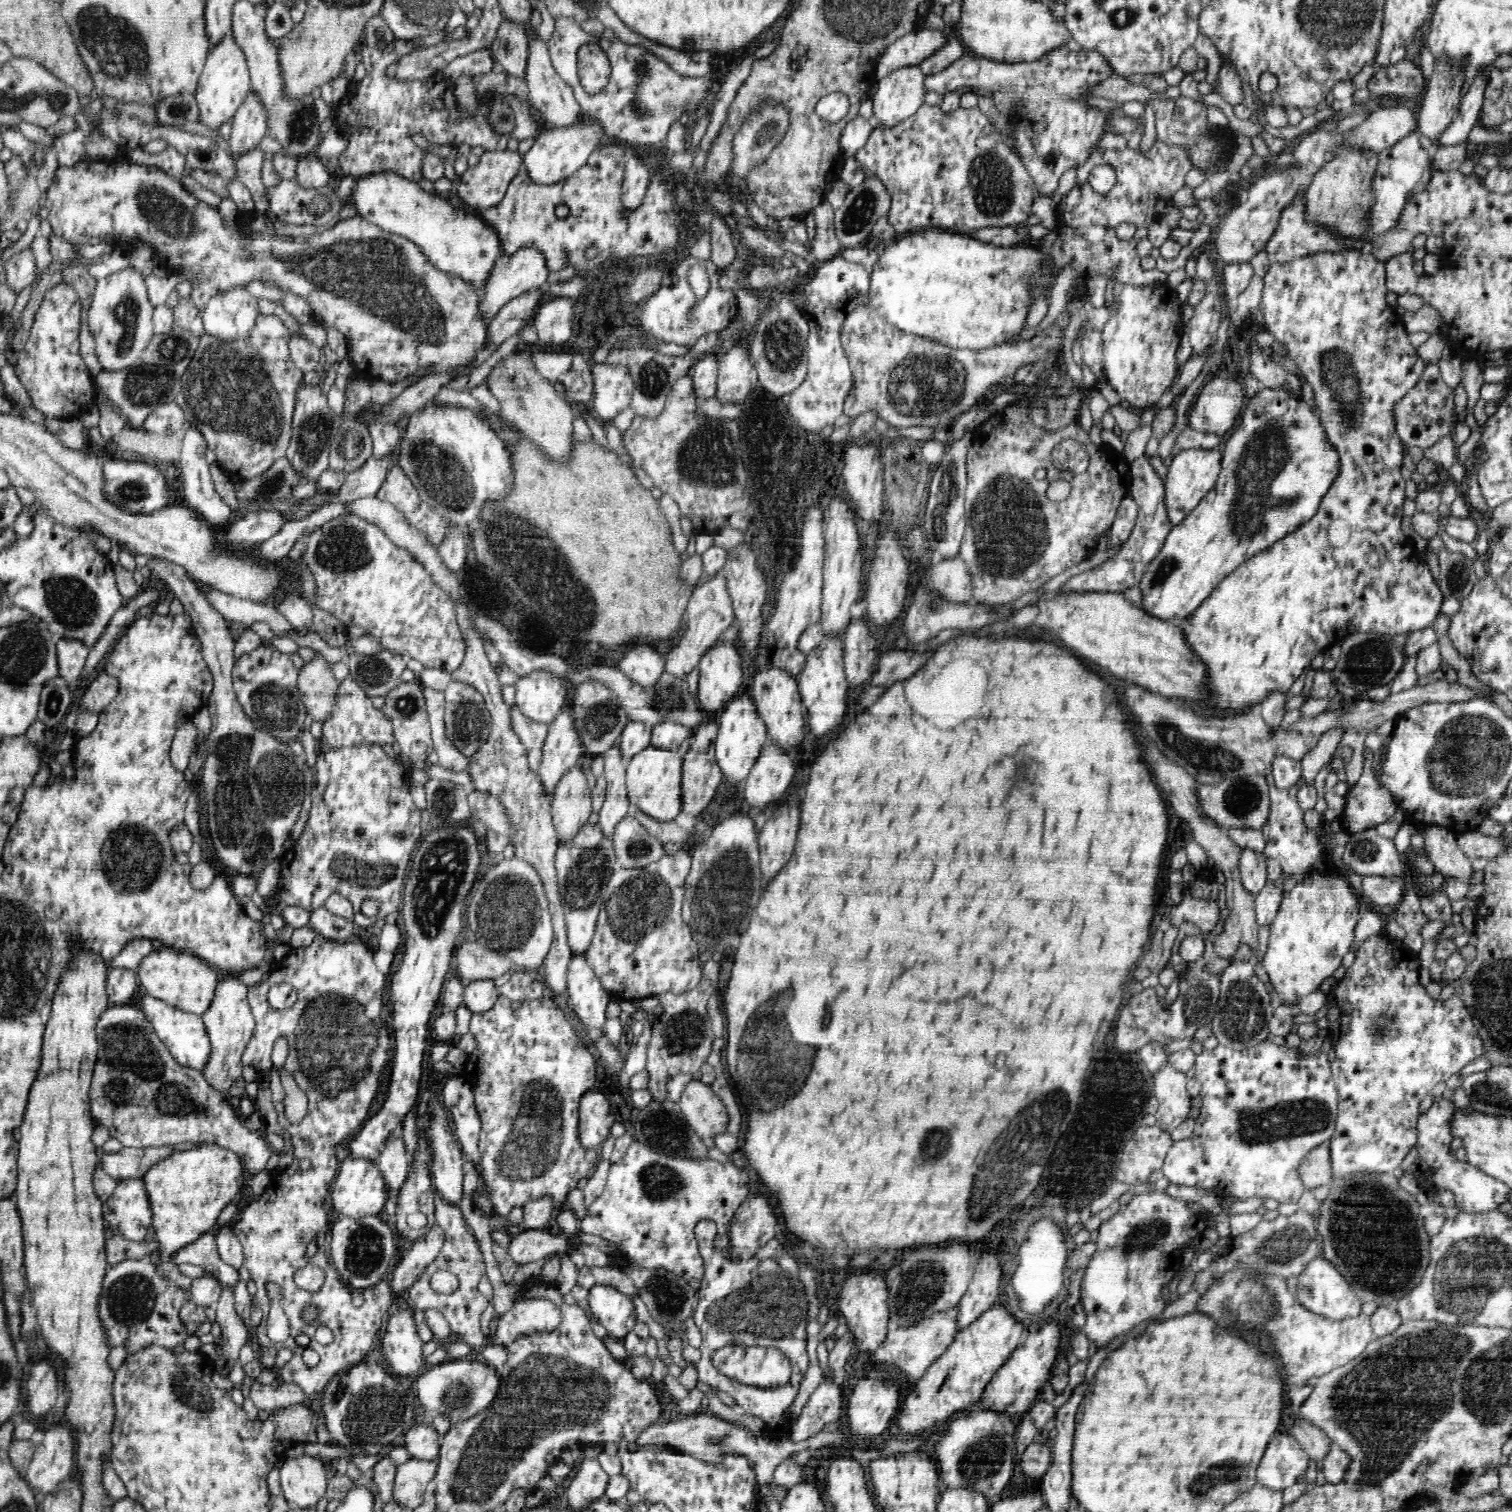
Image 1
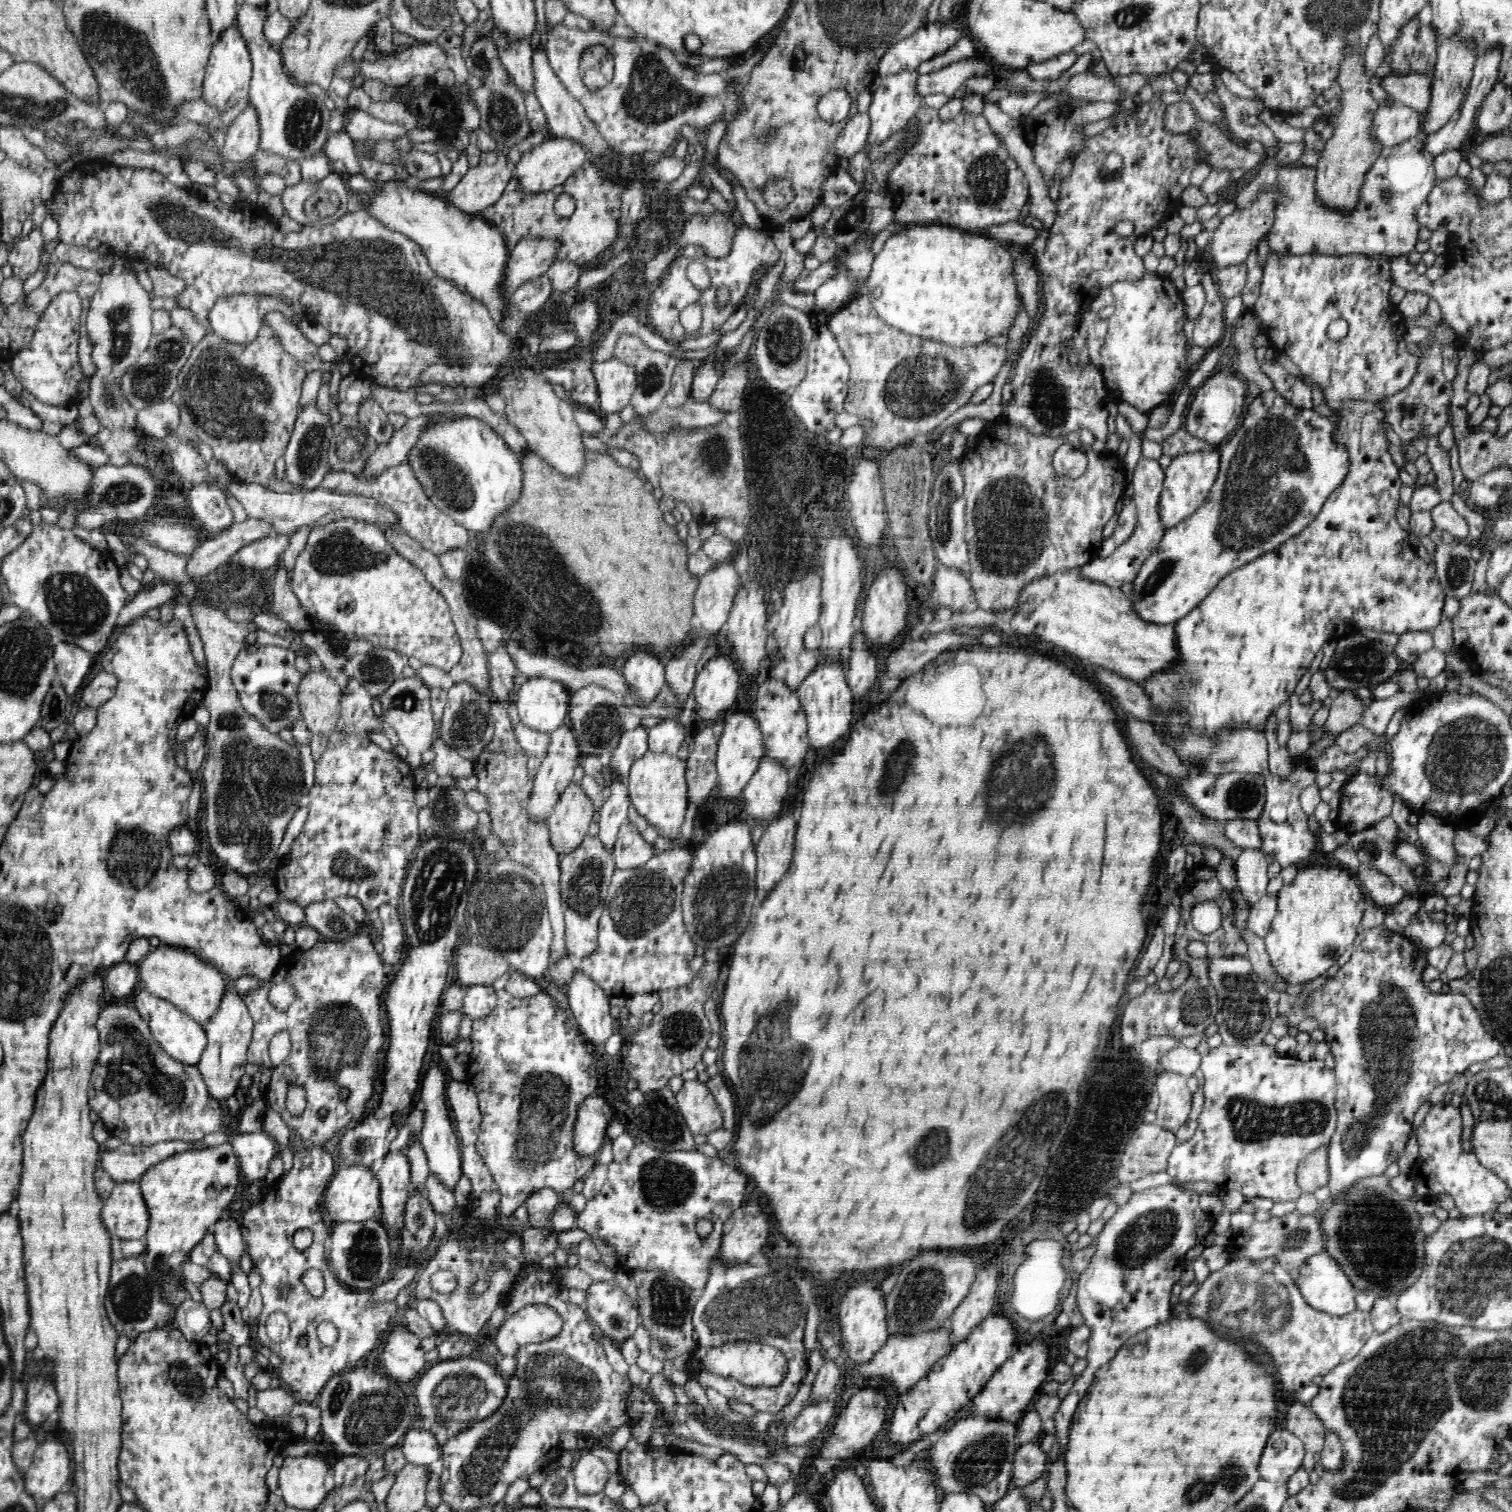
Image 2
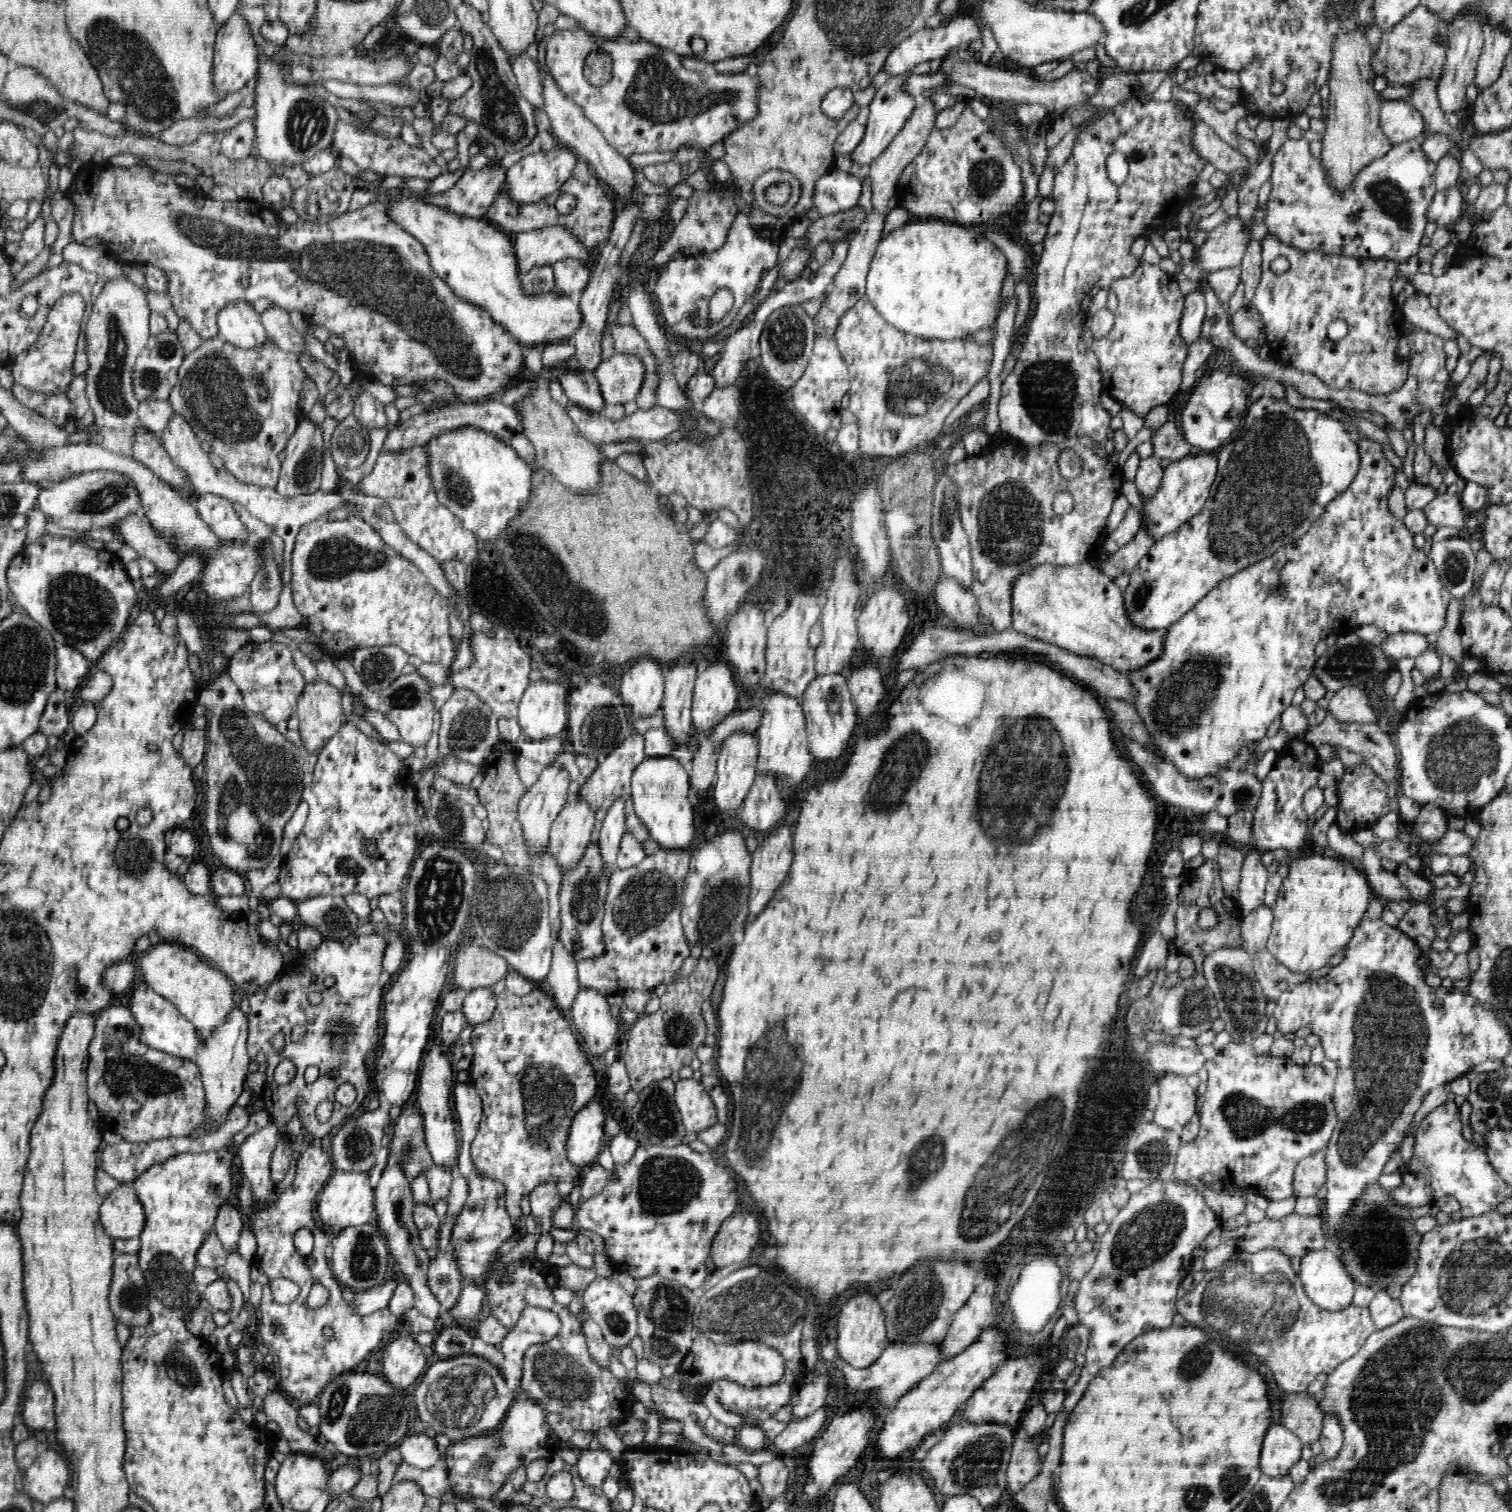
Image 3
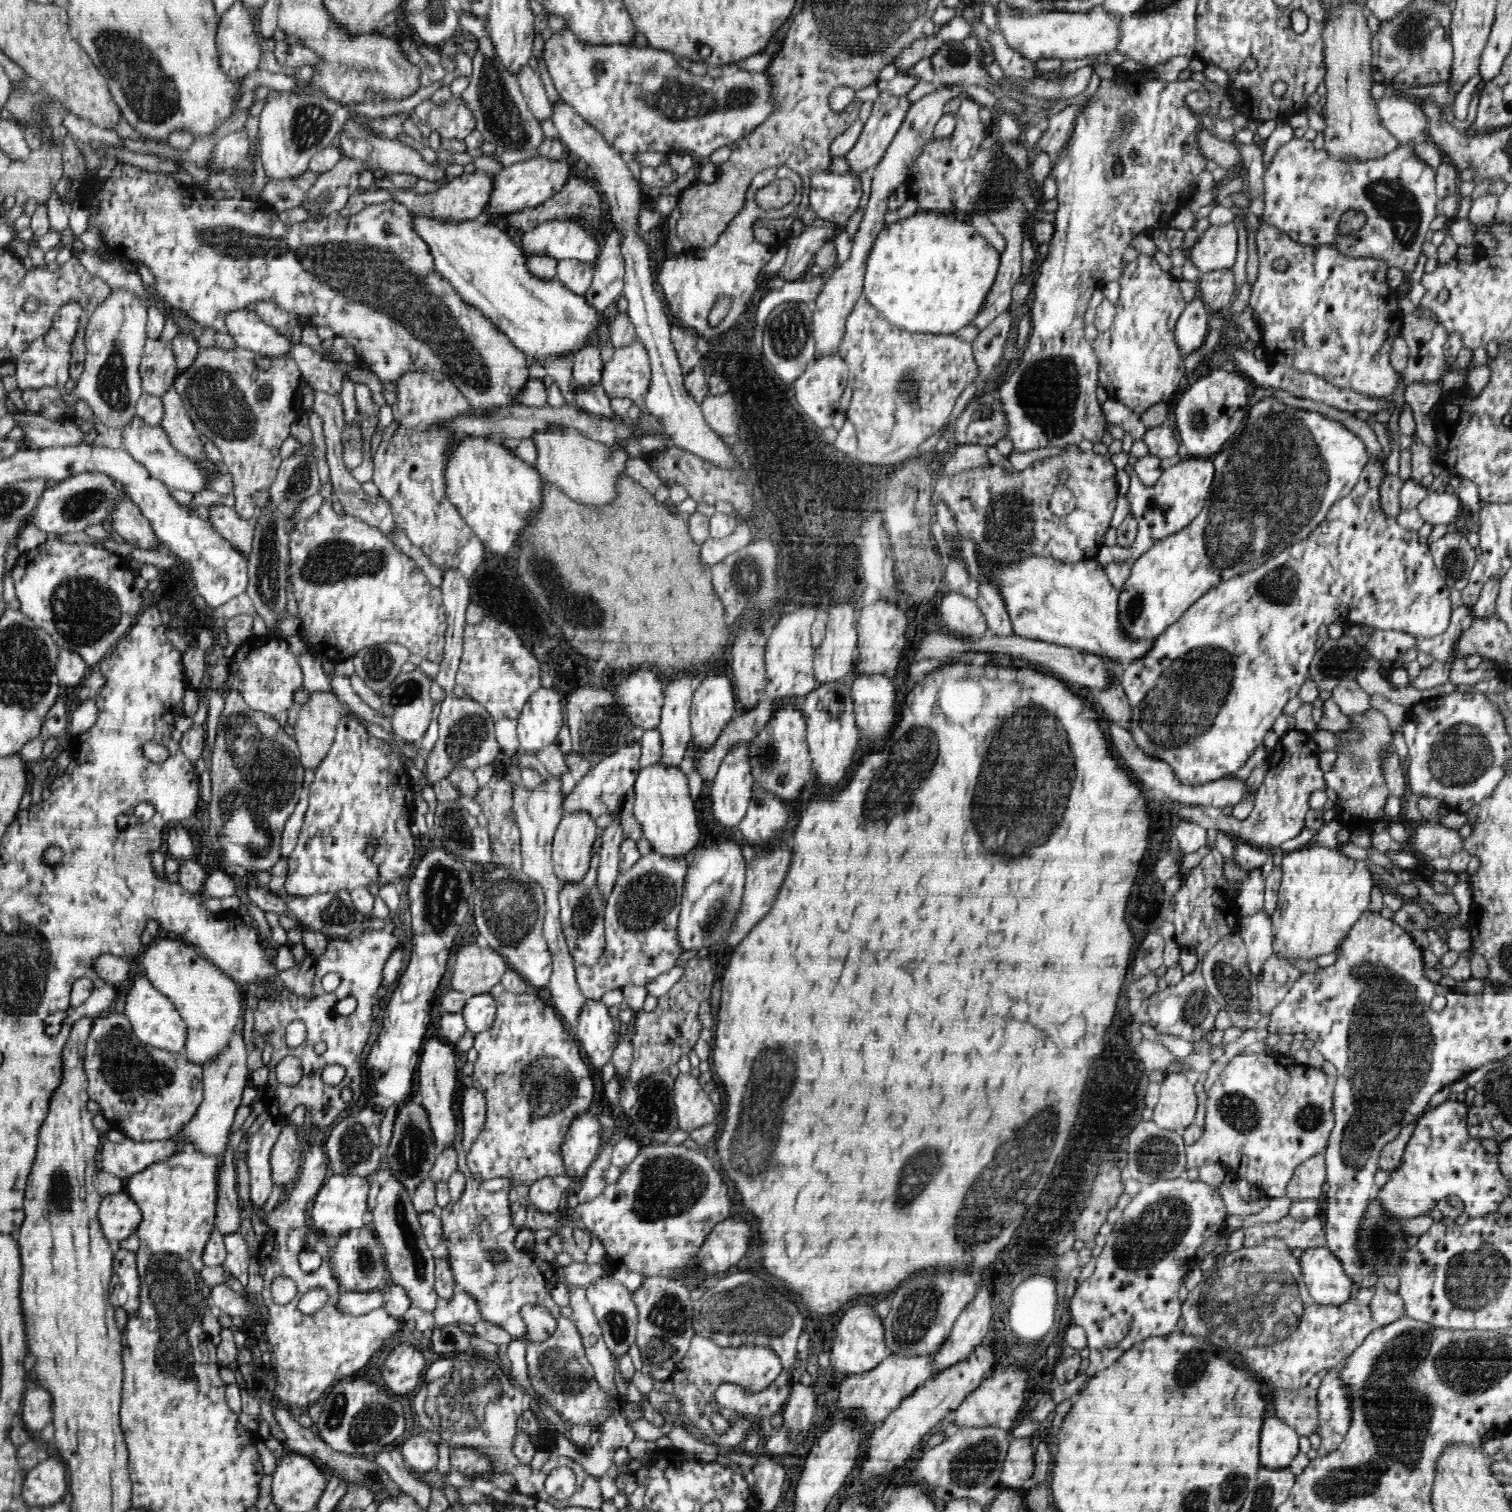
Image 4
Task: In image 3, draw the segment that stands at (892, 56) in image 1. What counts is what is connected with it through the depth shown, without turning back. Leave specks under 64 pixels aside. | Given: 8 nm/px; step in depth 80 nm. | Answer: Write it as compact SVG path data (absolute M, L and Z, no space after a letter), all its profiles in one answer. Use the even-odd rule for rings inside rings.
M957 14L939 27L928 28L925 26L923 31L915 32L914 35L908 37L908 40L904 40L903 43L896 45L895 50L888 56L888 62L884 64L883 70L892 76L911 73L915 67L924 62L946 57L946 54L952 48L960 47L966 42L971 43L976 39L981 39L981 31L979 24L972 17L964 17Z

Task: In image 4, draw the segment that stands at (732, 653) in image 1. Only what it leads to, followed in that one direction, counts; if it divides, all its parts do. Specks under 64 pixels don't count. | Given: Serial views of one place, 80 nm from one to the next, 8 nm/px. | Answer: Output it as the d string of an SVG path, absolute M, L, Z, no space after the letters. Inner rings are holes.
M708 674L694 688L690 720L694 744L699 750L710 750L720 733L734 716L736 695L732 680L722 674Z

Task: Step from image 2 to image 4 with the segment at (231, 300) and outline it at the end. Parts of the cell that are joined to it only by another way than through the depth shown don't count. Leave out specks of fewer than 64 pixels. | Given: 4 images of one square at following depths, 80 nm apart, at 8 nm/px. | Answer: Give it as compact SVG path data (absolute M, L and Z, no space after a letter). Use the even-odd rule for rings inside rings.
M233 310L225 318L223 328L239 348L262 353L269 357L287 355L293 349L292 342L272 325L266 324L256 311Z

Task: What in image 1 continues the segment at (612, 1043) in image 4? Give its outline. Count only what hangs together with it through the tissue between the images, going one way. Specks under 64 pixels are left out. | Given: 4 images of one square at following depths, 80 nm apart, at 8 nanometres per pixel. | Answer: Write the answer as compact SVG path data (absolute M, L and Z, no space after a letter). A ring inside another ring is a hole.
M571 955L567 966L568 1004L594 1037L606 1036L606 1005L611 995L585 962L585 955Z

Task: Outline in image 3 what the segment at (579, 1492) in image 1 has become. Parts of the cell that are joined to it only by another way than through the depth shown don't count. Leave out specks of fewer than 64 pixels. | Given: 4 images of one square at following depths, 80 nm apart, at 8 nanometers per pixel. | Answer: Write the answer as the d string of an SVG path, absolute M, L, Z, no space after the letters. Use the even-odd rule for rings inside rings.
M602 1446L602 1449L590 1450L586 1454L581 1454L576 1465L579 1475L587 1484L601 1486L610 1472L612 1464L613 1458L610 1452Z

